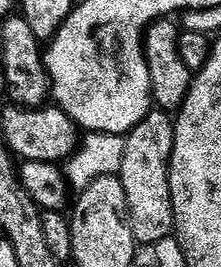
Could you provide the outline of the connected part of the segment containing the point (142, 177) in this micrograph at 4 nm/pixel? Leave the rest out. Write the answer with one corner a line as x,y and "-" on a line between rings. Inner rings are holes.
160,109
150,110
147,117
143,117
143,121
139,121
139,125
135,125
135,129
131,129
129,134
124,136
125,148
123,149
123,161
122,167
119,172
119,178
123,185
123,193
127,193
127,209
129,210
129,224
131,225
131,233
133,234
133,240
138,245
154,245
159,241
163,241
164,238
172,236
174,234
173,226
175,225
175,209
173,208
173,198
171,197
171,181
169,180
169,162
171,161
171,153
173,152
173,142
175,141
175,133
173,132
173,124
175,122
174,116
170,112

